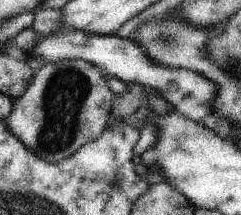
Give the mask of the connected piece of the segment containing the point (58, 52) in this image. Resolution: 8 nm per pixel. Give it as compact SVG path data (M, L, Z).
M83 31L64 34L58 32L57 36L40 37L40 42L33 50L34 58L45 61L62 61L65 59L83 59L98 66L105 76L115 76L114 84L123 80L125 84L136 84L156 90L159 95L171 102L174 110L190 118L196 123L202 122L205 116L214 112L214 102L220 86L215 81L204 77L191 69L173 68L169 65L160 65L148 57L148 52L142 49L138 42L131 42L129 38L123 40L115 34L96 35Z

